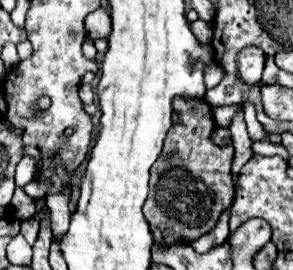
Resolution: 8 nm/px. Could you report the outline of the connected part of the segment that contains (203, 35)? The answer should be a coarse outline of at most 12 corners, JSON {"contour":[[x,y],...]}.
{"contour":[[202,19],[190,23],[200,43],[210,43],[212,25]]}

